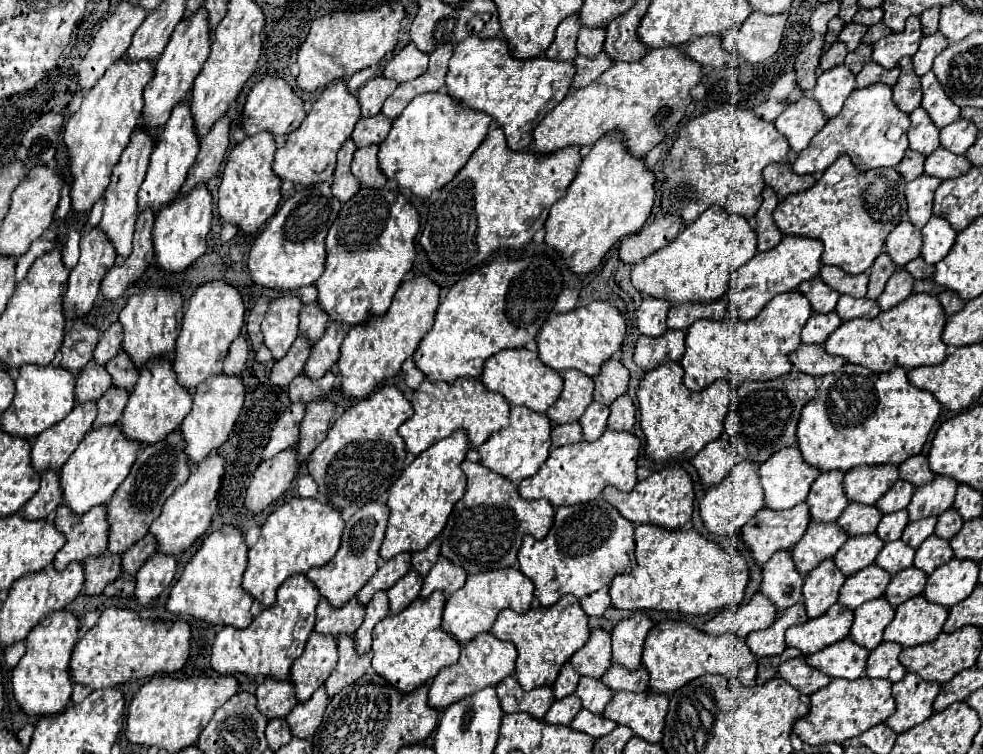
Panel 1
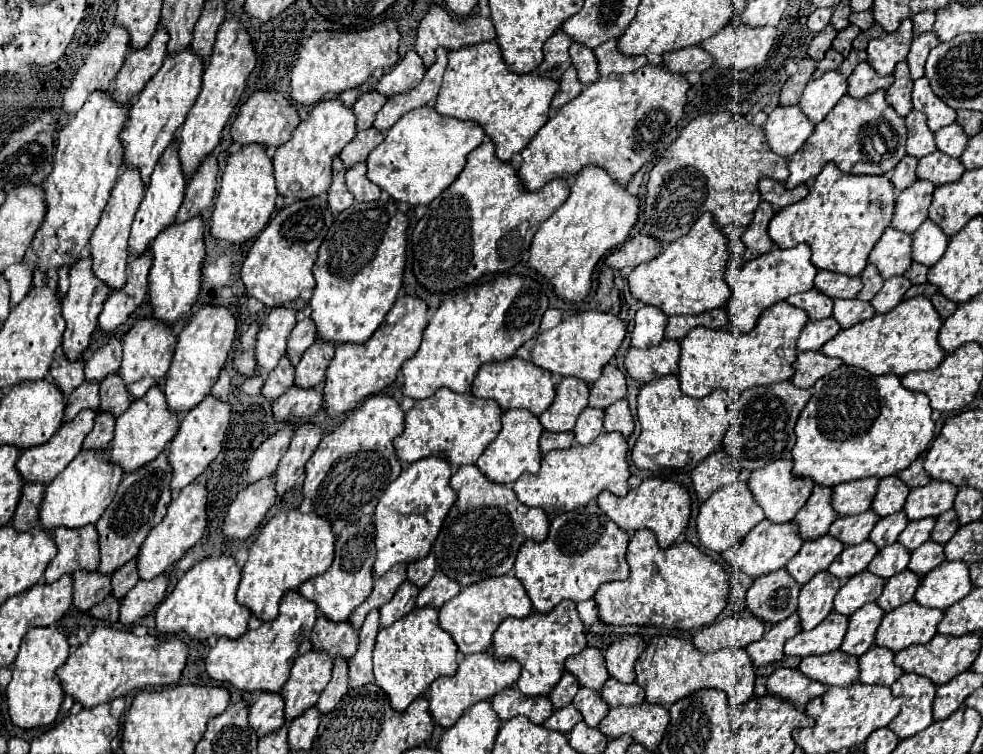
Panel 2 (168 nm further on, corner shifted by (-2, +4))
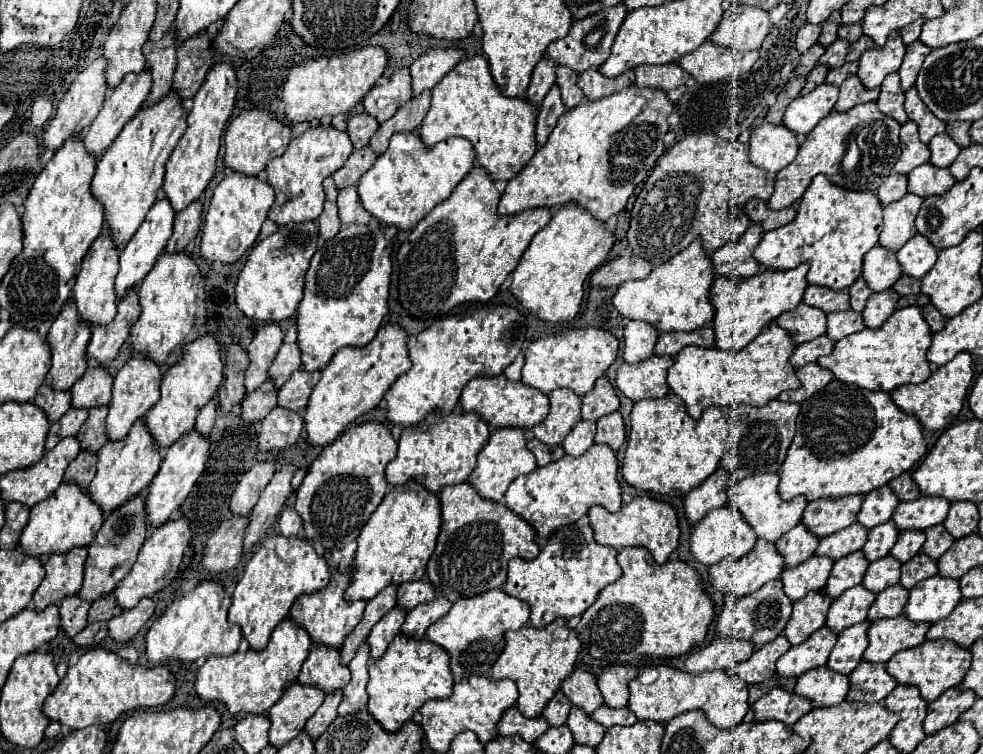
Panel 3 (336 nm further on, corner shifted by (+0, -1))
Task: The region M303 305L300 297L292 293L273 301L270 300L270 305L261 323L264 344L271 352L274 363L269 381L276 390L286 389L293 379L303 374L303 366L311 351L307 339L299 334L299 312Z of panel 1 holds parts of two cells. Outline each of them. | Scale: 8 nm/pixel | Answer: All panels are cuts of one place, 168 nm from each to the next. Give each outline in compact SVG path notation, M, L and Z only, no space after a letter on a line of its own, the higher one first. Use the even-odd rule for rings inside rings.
M289 293L270 305L261 323L264 344L272 354L273 363L283 359L299 334L299 312L304 304L299 296Z
M303 336L297 337L285 357L272 365L269 376L270 385L274 386L276 390L286 389L293 379L303 374L303 366L310 351L311 346L309 346L307 339L304 339Z

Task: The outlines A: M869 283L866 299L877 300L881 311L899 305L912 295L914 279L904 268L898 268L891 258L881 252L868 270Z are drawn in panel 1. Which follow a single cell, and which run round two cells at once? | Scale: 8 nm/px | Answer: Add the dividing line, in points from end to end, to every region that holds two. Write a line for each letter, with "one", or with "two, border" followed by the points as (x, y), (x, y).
A: two, border (898, 268), (888, 278), (876, 299)

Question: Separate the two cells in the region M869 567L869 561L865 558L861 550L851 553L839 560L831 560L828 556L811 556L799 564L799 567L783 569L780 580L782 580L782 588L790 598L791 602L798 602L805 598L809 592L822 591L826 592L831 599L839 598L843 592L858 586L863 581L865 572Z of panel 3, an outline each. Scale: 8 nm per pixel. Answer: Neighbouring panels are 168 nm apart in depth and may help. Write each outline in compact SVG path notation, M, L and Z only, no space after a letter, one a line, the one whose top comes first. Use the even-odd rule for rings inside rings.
M861 550L834 561L822 592L826 592L831 599L839 598L849 588L861 584L868 567L869 561Z
M811 556L799 567L783 569L780 580L782 588L791 602L798 602L809 592L822 591L831 575L834 560L828 556Z

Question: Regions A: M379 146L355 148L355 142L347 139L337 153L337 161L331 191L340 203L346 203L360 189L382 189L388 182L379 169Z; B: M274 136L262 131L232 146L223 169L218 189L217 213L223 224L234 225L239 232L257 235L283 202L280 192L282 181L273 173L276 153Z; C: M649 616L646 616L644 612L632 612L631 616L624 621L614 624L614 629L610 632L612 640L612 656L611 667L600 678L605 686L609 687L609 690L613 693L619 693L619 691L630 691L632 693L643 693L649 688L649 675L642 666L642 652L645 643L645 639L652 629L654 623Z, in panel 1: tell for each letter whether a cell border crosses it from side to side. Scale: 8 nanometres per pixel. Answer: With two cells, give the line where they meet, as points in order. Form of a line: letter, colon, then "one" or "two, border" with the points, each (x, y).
A: two, border (356, 149), (352, 154), (349, 170), (360, 188)
B: one
C: two, border (612, 663), (621, 664), (629, 670), (641, 667)

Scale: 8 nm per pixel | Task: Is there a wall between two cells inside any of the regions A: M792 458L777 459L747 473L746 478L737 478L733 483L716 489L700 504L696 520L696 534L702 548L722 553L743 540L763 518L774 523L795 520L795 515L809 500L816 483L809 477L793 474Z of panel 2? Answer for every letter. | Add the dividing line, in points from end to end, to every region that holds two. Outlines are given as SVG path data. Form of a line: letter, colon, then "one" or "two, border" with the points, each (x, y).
A: two, border (746, 477), (750, 493), (765, 517)

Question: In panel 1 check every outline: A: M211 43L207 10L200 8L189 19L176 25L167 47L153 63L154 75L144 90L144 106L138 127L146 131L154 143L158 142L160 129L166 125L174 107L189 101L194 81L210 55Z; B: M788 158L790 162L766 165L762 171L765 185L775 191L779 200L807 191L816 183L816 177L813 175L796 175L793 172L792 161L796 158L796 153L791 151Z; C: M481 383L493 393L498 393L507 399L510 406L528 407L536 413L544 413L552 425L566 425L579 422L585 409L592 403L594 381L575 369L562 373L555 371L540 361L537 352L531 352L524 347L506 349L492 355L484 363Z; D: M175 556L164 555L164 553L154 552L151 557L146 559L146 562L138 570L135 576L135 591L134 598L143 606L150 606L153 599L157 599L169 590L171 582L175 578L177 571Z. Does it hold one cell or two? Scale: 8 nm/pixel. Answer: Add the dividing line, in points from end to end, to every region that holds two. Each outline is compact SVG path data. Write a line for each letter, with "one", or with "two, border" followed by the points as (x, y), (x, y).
A: one
B: one
C: two, border (561, 373), (563, 385), (560, 395), (546, 409), (545, 413)
D: one

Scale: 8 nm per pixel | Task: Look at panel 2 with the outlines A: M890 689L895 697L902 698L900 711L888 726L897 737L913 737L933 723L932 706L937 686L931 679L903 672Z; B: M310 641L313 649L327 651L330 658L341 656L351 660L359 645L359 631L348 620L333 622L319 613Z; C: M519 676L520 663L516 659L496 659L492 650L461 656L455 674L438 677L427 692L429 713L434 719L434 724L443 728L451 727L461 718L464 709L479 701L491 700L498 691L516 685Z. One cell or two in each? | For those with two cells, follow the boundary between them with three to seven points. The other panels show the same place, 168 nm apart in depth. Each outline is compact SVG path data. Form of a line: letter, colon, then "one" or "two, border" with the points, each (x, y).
A: one
B: one
C: one

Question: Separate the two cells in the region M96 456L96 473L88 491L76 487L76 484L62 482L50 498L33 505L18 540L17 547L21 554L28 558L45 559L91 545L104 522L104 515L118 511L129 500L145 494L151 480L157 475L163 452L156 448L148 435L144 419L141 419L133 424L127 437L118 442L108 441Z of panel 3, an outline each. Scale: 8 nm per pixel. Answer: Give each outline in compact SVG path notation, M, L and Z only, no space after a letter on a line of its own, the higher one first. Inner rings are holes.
M144 419L136 421L131 427L127 437L118 442L107 442L105 446L97 452L96 473L89 483L88 499L104 512L110 515L113 511L118 511L123 504L145 494L153 477L159 470L163 452L156 448L152 437L148 435L147 425Z
M62 482L50 498L34 504L30 509L27 525L20 532L17 547L21 554L34 559L66 555L77 547L91 545L103 522L104 512L88 499L88 491L76 487L76 484Z

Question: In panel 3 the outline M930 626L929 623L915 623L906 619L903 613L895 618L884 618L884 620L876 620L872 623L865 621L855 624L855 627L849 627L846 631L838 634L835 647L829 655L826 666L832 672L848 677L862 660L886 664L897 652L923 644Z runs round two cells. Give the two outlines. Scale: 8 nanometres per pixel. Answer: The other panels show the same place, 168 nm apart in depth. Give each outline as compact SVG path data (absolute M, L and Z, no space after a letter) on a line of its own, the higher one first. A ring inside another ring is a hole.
M903 613L895 618L870 623L863 660L886 664L897 652L923 644L930 626L929 623L915 623L906 619Z
M865 621L838 634L835 647L826 665L829 670L847 677L855 670L855 667L863 660L863 653L868 646L869 626L870 623Z

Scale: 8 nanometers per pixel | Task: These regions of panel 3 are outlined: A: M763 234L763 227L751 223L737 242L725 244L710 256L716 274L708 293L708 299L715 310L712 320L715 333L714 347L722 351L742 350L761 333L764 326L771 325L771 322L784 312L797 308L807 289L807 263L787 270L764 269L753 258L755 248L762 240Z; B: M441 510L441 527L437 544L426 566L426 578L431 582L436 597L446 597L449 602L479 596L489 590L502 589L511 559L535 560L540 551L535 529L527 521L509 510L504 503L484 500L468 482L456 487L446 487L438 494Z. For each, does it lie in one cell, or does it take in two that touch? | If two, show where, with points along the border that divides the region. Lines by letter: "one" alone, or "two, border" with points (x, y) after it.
A: two, border (762, 267), (758, 272), (748, 277), (737, 278), (728, 275), (716, 277)
B: one

